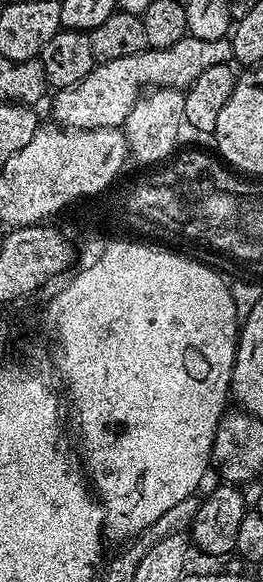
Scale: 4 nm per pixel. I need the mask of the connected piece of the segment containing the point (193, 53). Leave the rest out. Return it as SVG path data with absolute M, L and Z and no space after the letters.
M188 35L178 41L178 45L170 45L166 49L145 49L142 53L134 53L130 57L117 57L114 61L97 63L86 78L78 81L78 85L59 88L53 94L56 95L52 99L52 115L56 118L53 120L59 126L70 127L73 131L89 131L103 127L120 129L123 128L126 117L130 117L130 109L134 109L146 89L186 89L198 77L198 73L202 73L202 69L210 69L210 65L232 62L231 38L202 41L198 37Z

